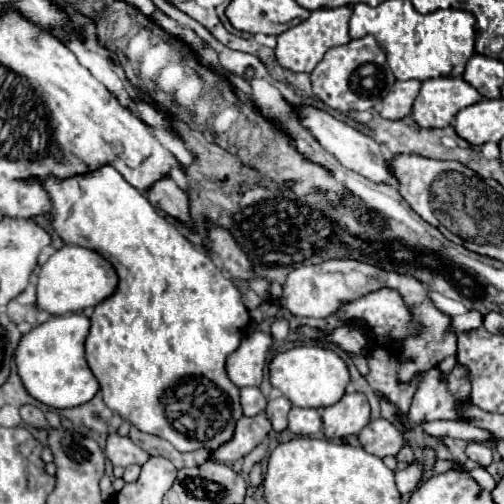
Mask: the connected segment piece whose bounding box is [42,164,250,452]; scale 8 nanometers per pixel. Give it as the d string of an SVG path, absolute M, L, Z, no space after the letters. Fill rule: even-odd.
M106 164L94 172L66 180L48 176L42 186L52 204L48 220L64 244L98 252L118 272L118 288L102 300L102 304L94 306L94 314L90 316L92 326L86 338L86 360L100 384L106 406L142 432L158 434L172 442L180 452L198 448L214 452L232 438L234 426L242 416L240 390L230 384L226 376L226 358L238 348L250 324L250 314L242 304L240 290L206 252L196 250L176 226L160 216L146 196L128 184L112 166ZM164 390L166 394L174 392L178 400L164 404Z

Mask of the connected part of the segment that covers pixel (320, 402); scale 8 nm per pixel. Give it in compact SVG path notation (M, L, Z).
M302 344L292 350L280 352L272 358L268 370L270 384L278 388L294 406L300 408L326 408L336 404L344 396L346 384L350 382L350 374L344 360L336 352L320 344Z

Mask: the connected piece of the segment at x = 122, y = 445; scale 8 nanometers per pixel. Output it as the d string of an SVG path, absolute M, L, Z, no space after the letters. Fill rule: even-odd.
M112 432L108 436L108 442L106 442L106 456L108 460L114 464L114 466L130 466L130 464L144 464L150 454L142 448L138 448L130 438L124 438L124 436L118 436L116 432Z

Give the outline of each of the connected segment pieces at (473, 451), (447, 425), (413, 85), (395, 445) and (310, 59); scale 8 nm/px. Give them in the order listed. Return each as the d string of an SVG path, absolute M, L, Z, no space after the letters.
M468 444L466 448L466 456L472 458L474 462L478 462L482 468L488 468L492 464L492 450L486 448L486 446L480 446L480 444Z
M440 420L440 422L426 422L422 424L422 428L436 436L436 438L444 438L444 436L450 436L450 438L460 438L460 440L488 440L490 438L490 432L488 430L482 430L482 428L476 428L464 420Z
M406 80L406 82L396 82L388 96L382 100L380 114L382 118L388 120L400 120L412 112L412 104L420 92L422 82L420 80Z
M378 418L368 422L358 432L358 442L366 452L384 458L384 456L396 456L400 448L406 444L406 438L398 426L390 424L384 418Z
M350 6L320 8L320 10L314 10L310 14L310 18L304 20L302 24L282 32L278 36L278 44L276 44L276 58L278 58L280 66L284 66L292 72L312 72L328 48L342 46L342 44L350 42L350 36L348 36L350 14L352 14Z

